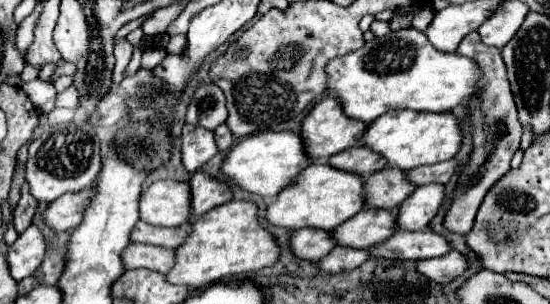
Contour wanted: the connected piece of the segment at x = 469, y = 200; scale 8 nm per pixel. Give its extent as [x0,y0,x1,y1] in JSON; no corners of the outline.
[445,31,523,235]

